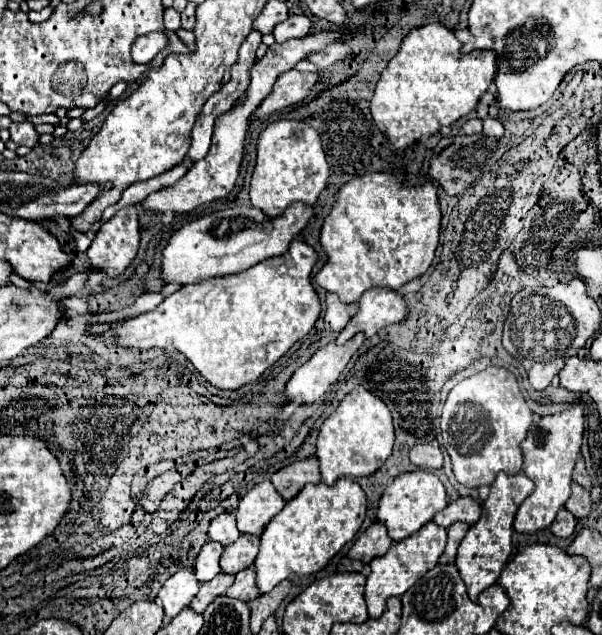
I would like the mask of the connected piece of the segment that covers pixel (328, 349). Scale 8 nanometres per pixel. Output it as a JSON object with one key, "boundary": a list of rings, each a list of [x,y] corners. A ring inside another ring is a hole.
{"boundary":[[[357,334],[343,346],[329,342],[323,348],[319,348],[311,356],[311,360],[307,360],[301,368],[297,368],[293,378],[287,382],[285,388],[287,400],[293,402],[299,398],[303,400],[303,404],[311,404],[319,400],[329,390],[329,386],[339,380],[351,356],[365,340],[367,340],[365,334]]]}

